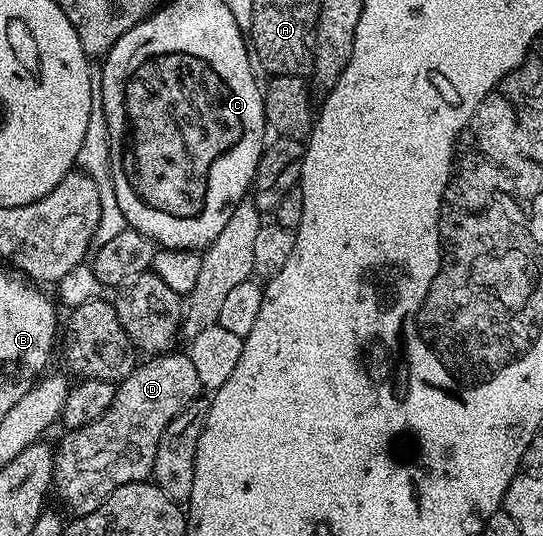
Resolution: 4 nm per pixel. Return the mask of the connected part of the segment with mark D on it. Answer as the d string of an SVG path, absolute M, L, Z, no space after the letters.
M171 351L165 355L154 355L146 362L135 364L132 375L117 382L112 399L112 407L96 419L96 423L88 423L79 429L69 430L59 445L54 449L53 492L71 509L71 514L81 515L96 511L116 487L124 487L124 483L145 481L153 474L156 463L156 447L160 447L160 435L164 435L164 427L172 423L172 419L186 405L199 400L203 392L200 378L196 376L196 366L185 352Z

